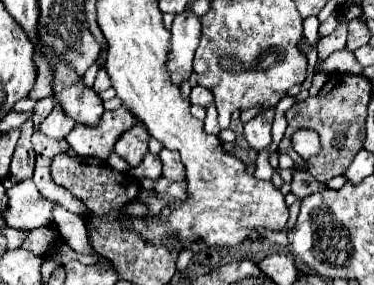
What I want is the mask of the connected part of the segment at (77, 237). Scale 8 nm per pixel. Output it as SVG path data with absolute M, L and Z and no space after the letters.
M55 205L53 207L53 223L57 225L59 233L63 235L65 243L77 251L77 253L83 253L83 255L91 255L95 253L93 249L89 249L87 245L87 229L85 229L85 221L75 215L75 213L69 213L67 209Z

